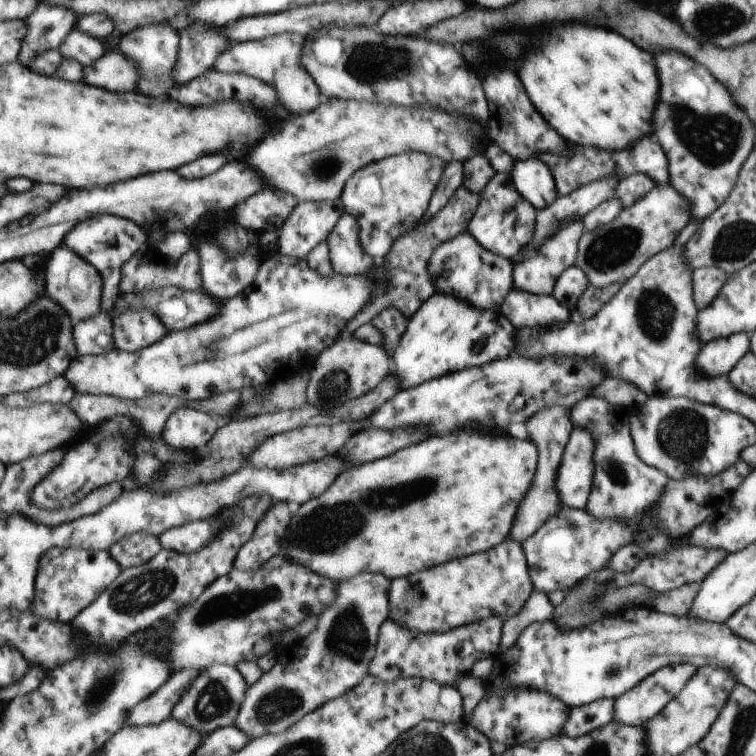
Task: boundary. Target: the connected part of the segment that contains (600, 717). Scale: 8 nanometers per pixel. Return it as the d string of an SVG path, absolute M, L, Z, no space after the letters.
M614 699L599 700L600 702L591 702L590 705L570 708L571 714L568 714L560 735L578 738L612 721Z

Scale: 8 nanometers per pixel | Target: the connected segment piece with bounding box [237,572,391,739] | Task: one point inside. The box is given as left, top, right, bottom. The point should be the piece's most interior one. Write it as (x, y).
(333, 659)

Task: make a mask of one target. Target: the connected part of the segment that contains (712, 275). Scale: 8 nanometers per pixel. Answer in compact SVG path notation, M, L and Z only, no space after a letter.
M702 267L693 269L694 298L699 310L714 304L714 300L727 284L729 276L720 267Z

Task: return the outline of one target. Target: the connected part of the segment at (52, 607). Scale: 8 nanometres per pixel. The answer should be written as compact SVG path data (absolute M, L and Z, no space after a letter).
M56 547L43 558L32 612L46 620L50 618L52 622L71 624L110 589L111 584L123 573L123 569L109 550L86 551Z

